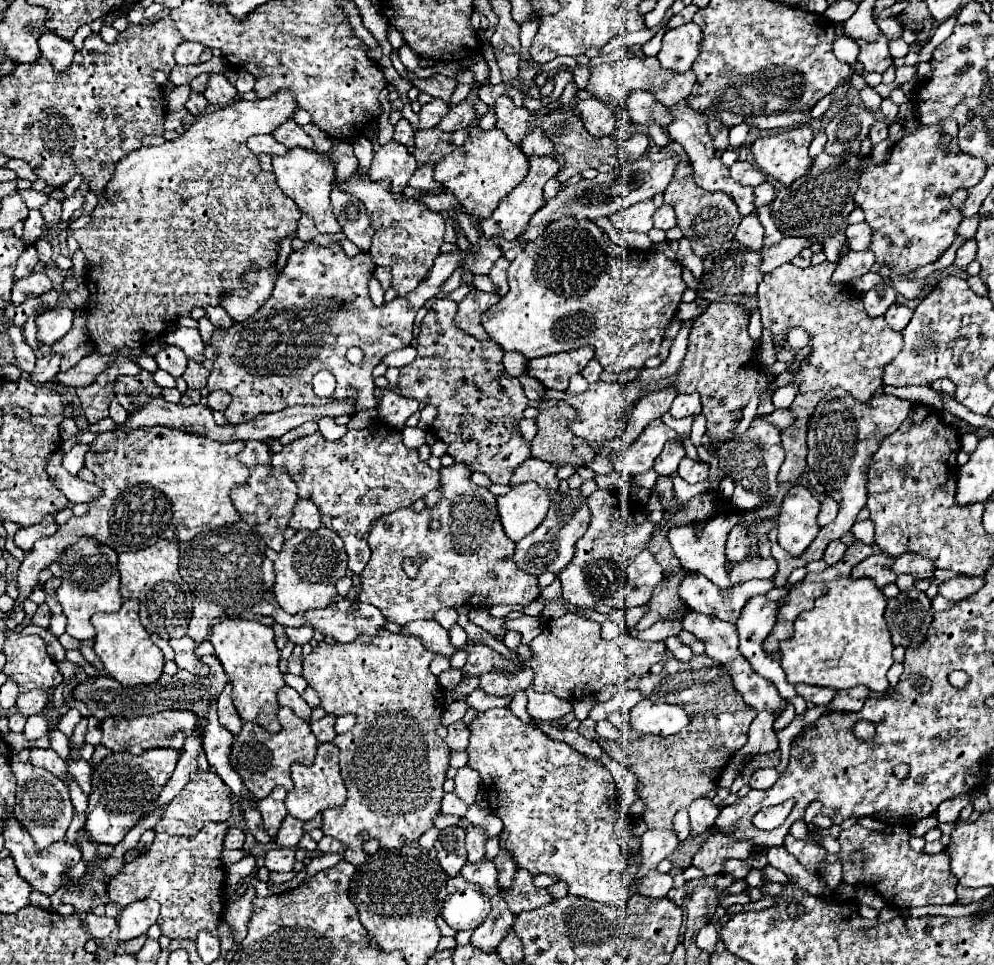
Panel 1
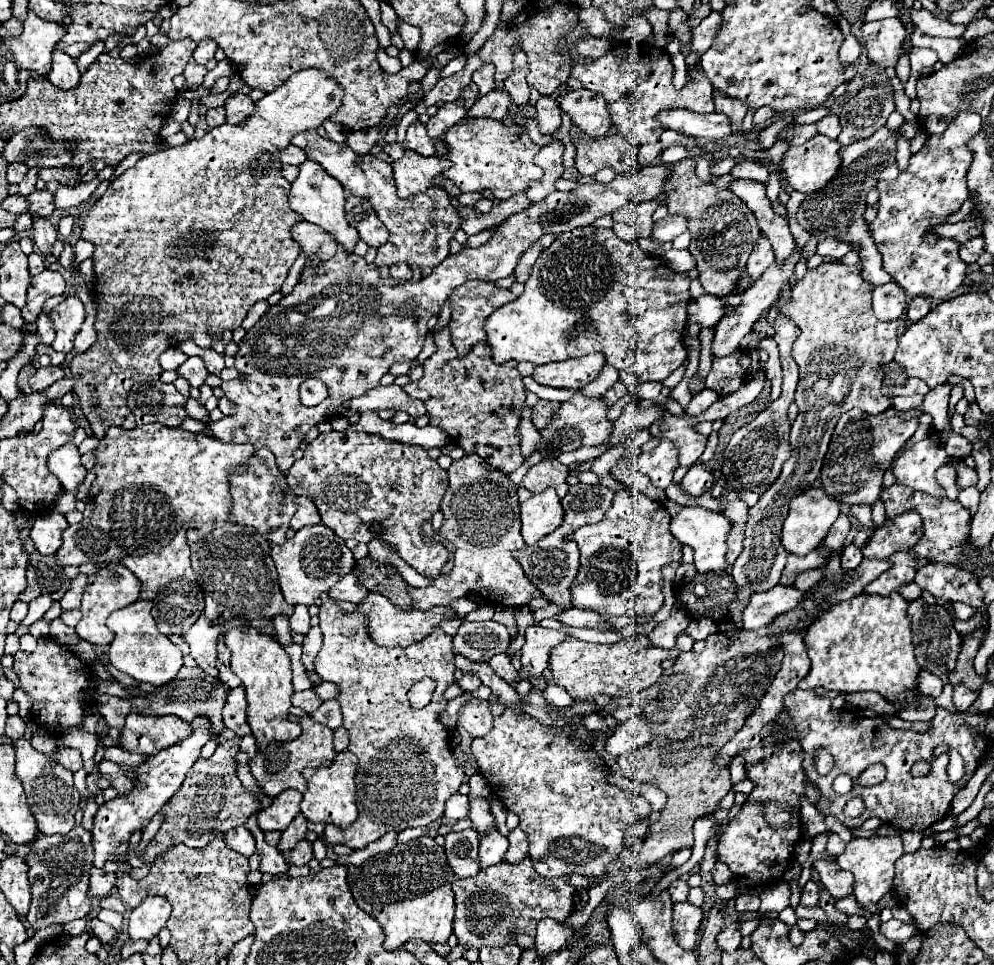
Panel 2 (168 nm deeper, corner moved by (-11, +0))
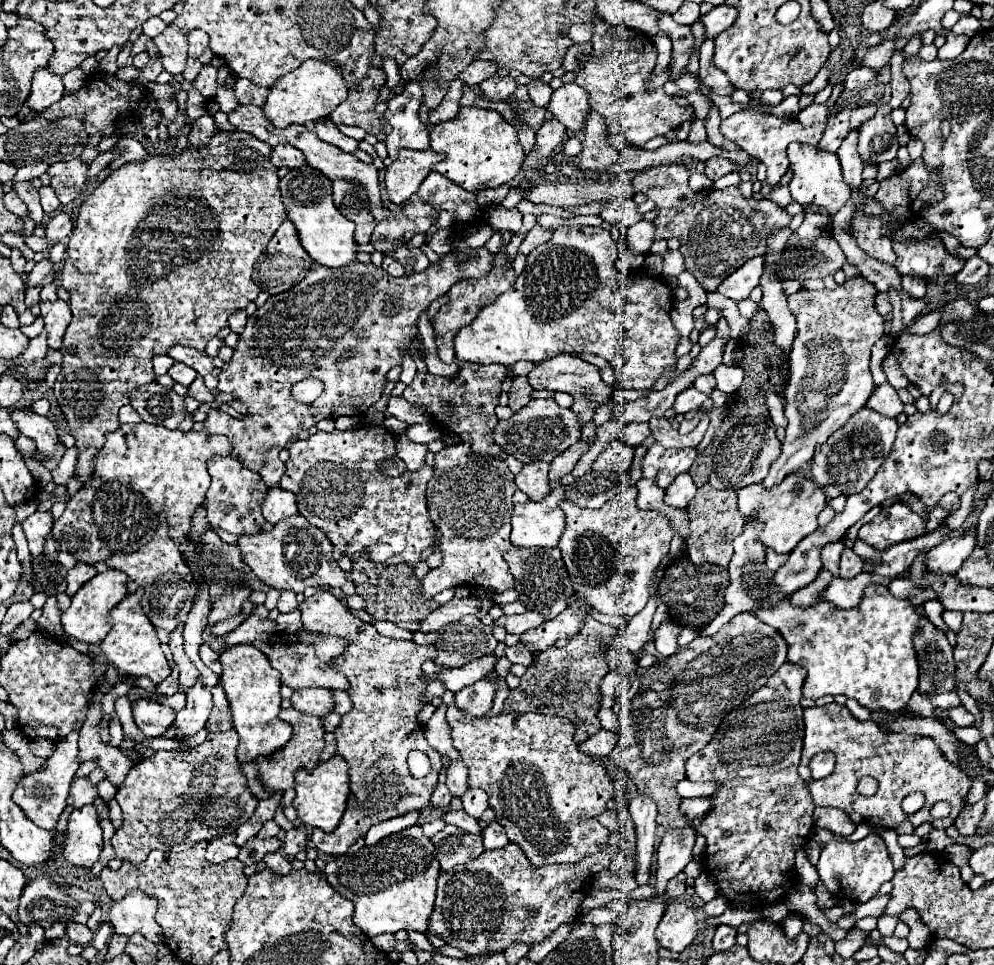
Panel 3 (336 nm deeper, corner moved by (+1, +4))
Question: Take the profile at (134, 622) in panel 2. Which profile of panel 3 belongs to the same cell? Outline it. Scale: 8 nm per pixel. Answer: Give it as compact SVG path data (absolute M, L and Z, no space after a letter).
M129 594L125 600L121 600L113 610L111 610L111 630L101 642L101 652L109 660L113 668L117 668L121 674L127 676L147 676L151 678L153 684L159 684L171 674L171 666L161 652L161 642L155 634L155 626L147 620L147 616L141 612L139 606L141 596Z

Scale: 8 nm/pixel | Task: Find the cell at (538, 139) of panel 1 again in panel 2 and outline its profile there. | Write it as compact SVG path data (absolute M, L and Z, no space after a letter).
M541 96L535 104L537 108L537 124L541 134L553 136L553 132L561 126L561 108L553 96Z

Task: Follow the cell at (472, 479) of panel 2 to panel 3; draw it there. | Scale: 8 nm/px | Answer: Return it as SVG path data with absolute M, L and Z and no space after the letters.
M451 444L437 452L435 458L435 474L427 484L427 502L429 502L429 516L433 524L441 530L441 552L443 552L443 564L435 570L429 570L429 574L421 580L421 596L433 598L437 592L445 588L455 586L469 586L469 588L483 588L493 594L505 592L515 586L515 580L507 568L507 562L503 560L503 552L511 548L511 510L513 502L511 496L517 490L513 482L513 474L509 472L507 464L501 458L493 456L475 456L469 448L469 444Z

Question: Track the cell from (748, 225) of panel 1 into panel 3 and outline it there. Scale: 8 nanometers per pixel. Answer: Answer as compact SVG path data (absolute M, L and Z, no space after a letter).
M755 256L755 258L747 260L741 268L737 268L727 280L723 280L723 284L717 288L717 292L735 302L741 302L741 300L749 298L751 290L759 284L761 272L763 272L763 258Z

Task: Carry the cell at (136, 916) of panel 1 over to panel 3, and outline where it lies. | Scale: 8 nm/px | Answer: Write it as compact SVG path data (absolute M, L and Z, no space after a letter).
M133 890L123 900L113 902L109 922L115 934L131 936L139 932L147 940L157 944L163 940L163 934L159 924L155 922L155 914L157 914L157 900L147 896L143 890Z

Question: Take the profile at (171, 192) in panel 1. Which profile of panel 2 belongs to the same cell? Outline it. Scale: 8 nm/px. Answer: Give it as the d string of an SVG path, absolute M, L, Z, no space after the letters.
M313 68L301 70L301 72L293 74L289 80L285 80L271 94L267 94L265 98L255 102L255 114L251 118L247 118L245 124L239 124L239 126L221 124L221 126L209 130L199 140L193 138L183 146L165 148L165 150L143 156L133 168L129 168L121 176L117 176L111 182L111 186L107 188L107 192L101 196L101 200L97 200L91 206L91 210L85 218L81 236L95 246L95 254L93 254L93 270L95 270L95 286L93 288L95 290L93 290L93 296L97 302L97 320L95 320L97 342L85 354L77 354L71 360L71 374L81 376L73 386L73 394L77 396L79 406L85 414L85 418L89 420L95 438L103 438L107 428L111 428L111 426L123 426L125 418L131 414L131 410L127 408L127 394L129 394L131 386L135 382L155 380L161 376L163 368L157 362L161 352L165 352L167 348L177 346L179 342L185 342L185 340L195 340L197 346L213 348L213 344L217 340L221 340L225 330L233 332L241 326L241 320L247 316L247 312L253 308L253 304L257 300L267 300L271 294L275 294L281 288L295 258L299 256L299 244L291 238L291 226L301 222L301 216L289 208L287 196L289 196L291 184L281 174L279 152L283 152L283 148L289 146L289 142L295 134L309 130L309 128L319 128L327 118L331 118L339 110L341 100L343 100L343 88L337 84L337 80L333 80L331 76L327 76L321 70L313 70Z

